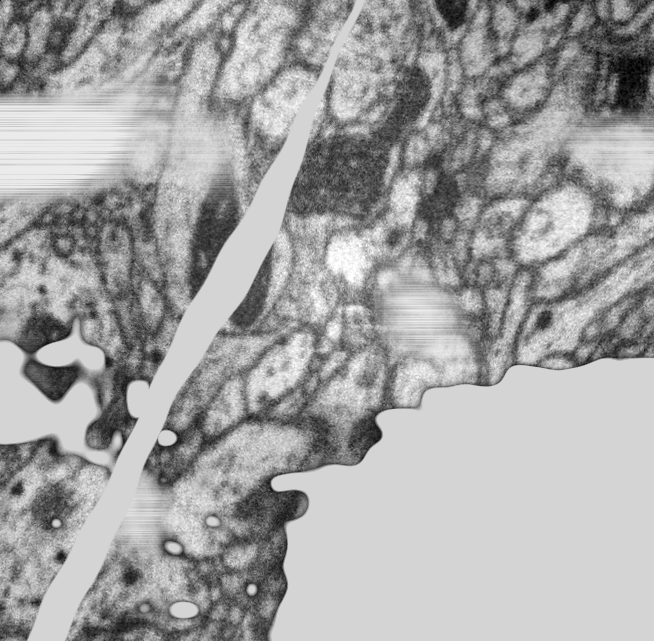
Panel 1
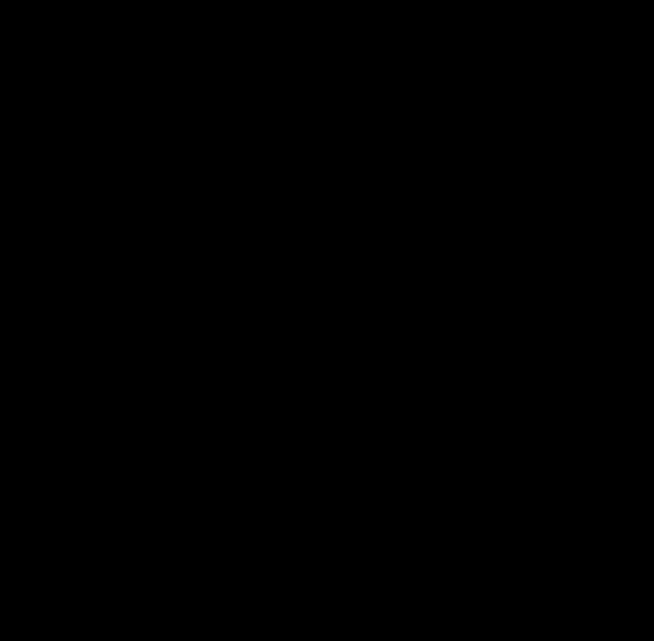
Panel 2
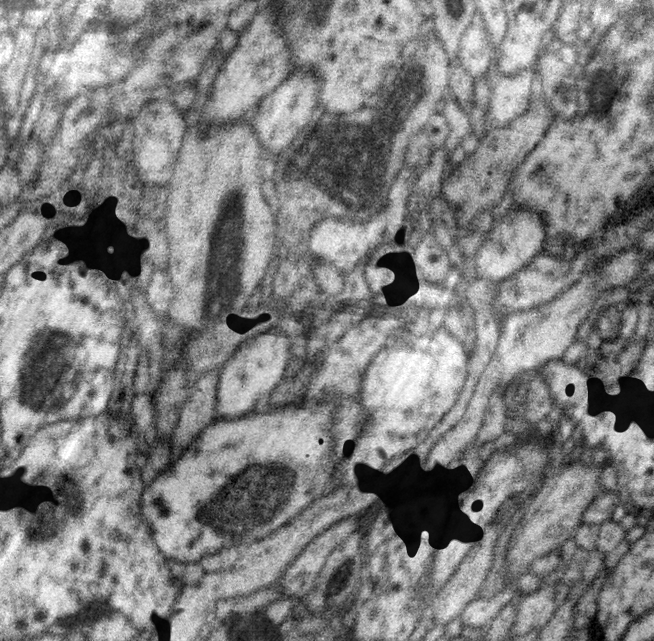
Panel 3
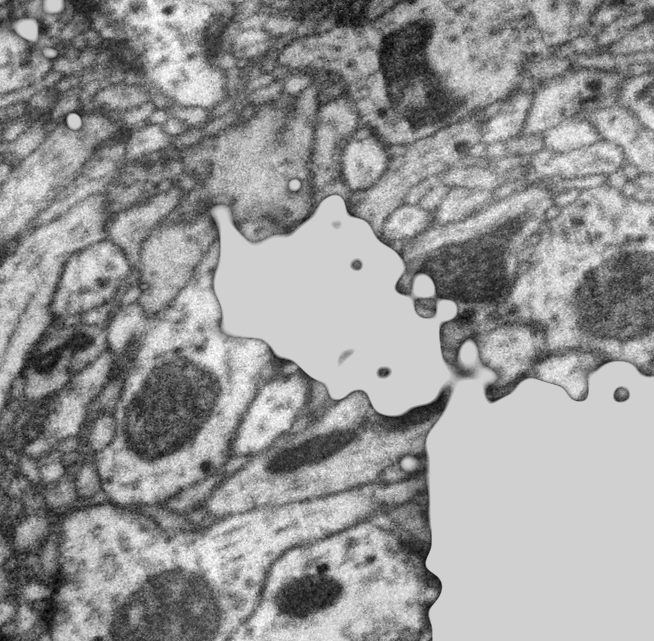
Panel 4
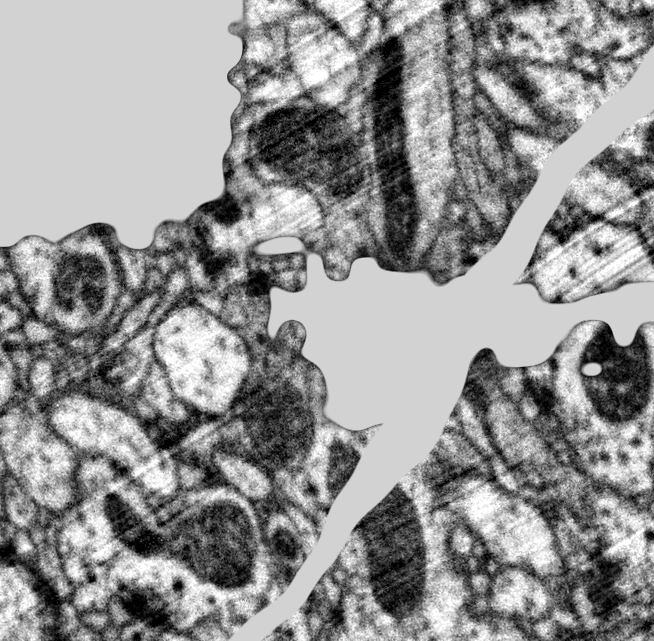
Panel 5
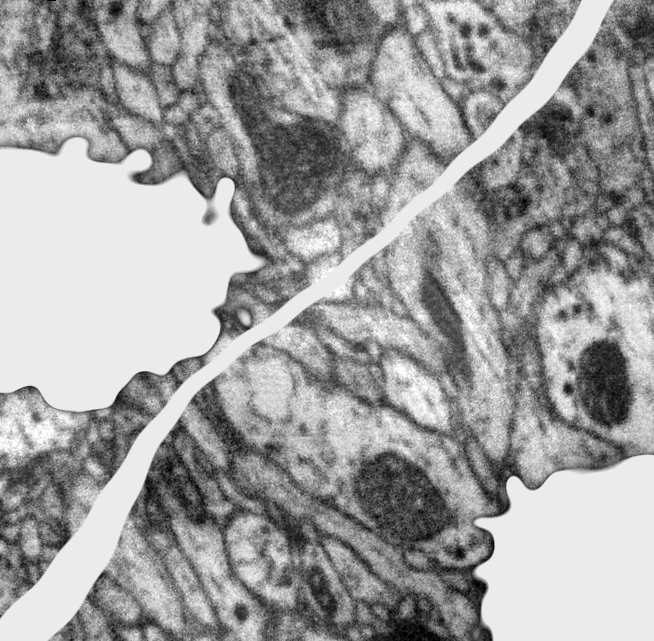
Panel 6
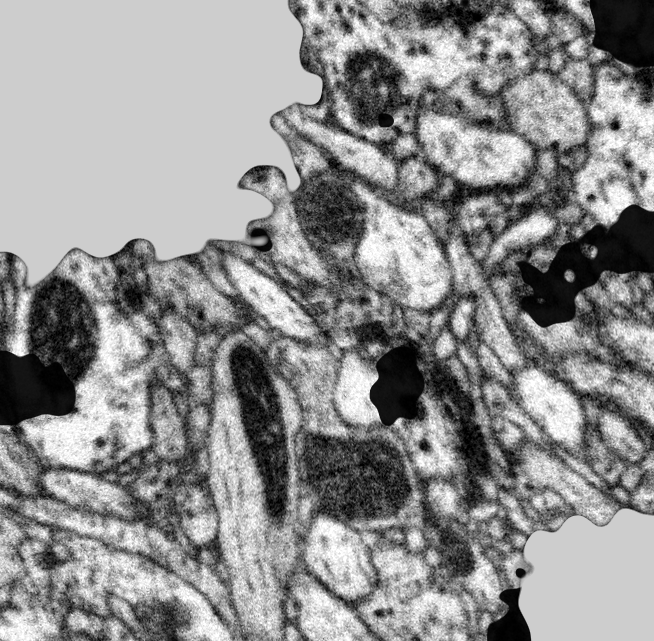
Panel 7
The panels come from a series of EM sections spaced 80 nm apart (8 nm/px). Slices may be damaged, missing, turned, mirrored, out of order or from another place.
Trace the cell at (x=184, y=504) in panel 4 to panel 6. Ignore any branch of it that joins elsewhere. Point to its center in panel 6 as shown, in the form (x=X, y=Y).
(x=486, y=473)

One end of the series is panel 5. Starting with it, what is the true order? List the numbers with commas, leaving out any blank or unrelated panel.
5, 7, 1, 3, 6, 4

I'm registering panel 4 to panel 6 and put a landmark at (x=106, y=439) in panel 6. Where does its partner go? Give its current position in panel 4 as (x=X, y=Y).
(x=171, y=128)

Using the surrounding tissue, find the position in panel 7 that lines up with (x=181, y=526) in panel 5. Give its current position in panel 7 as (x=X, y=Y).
(x=416, y=96)

